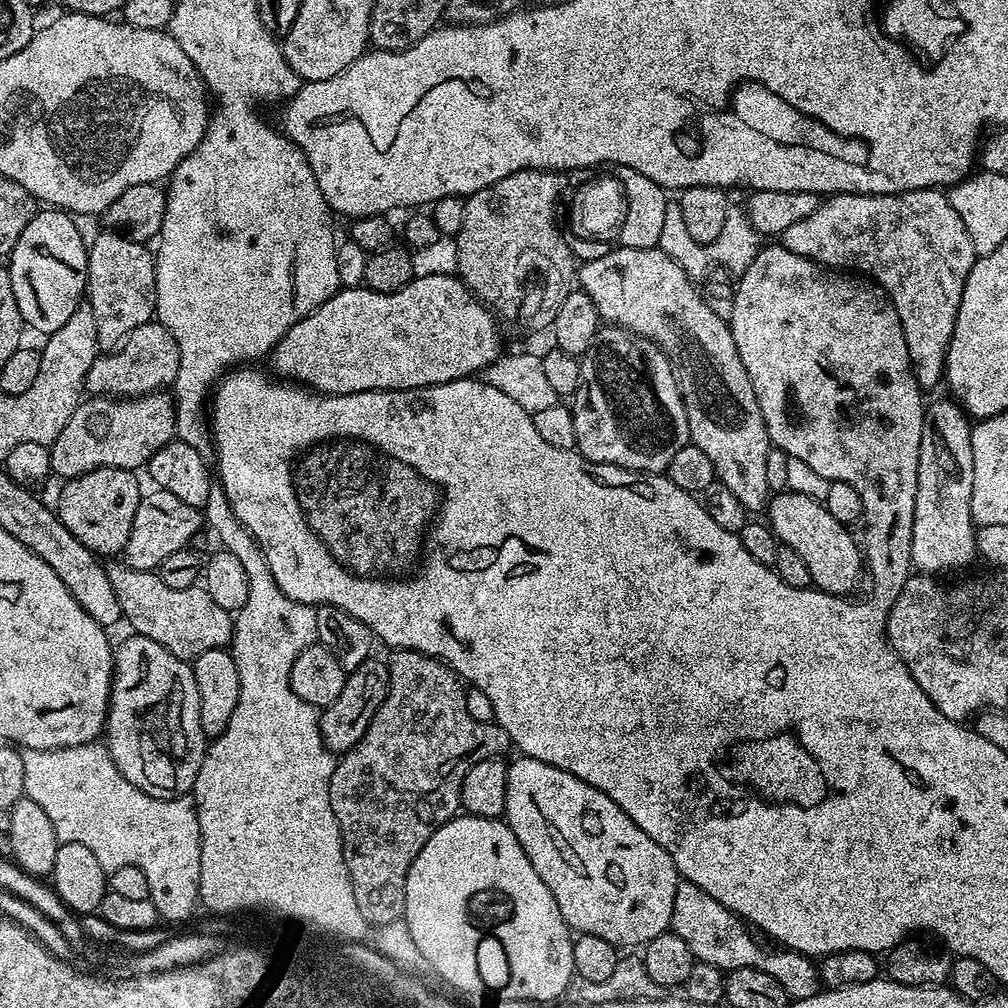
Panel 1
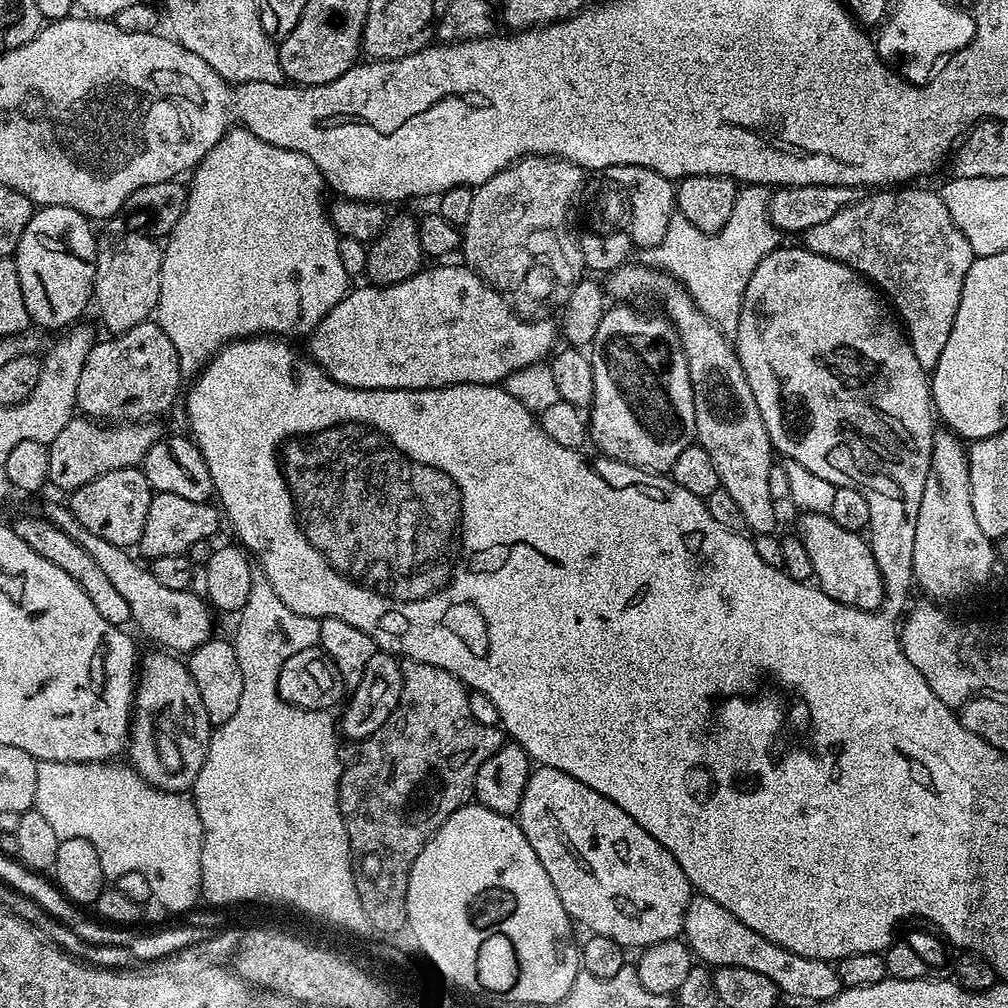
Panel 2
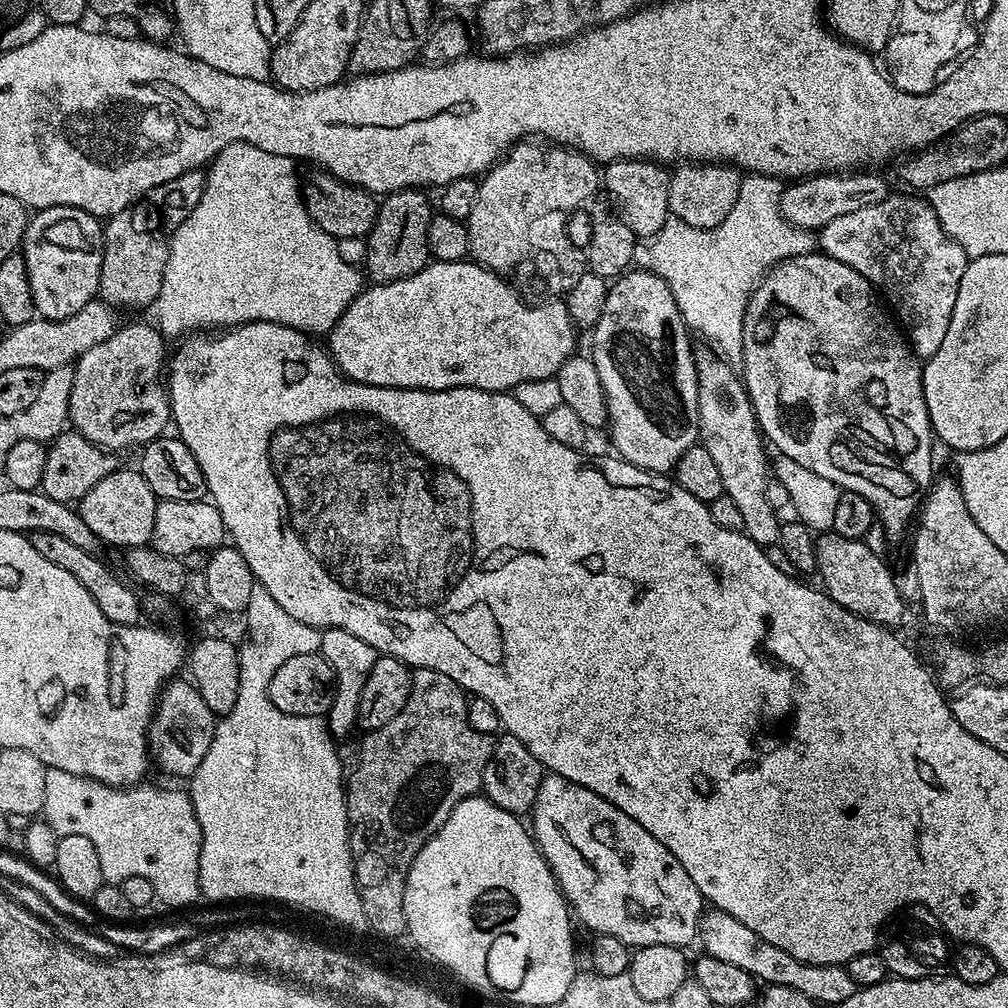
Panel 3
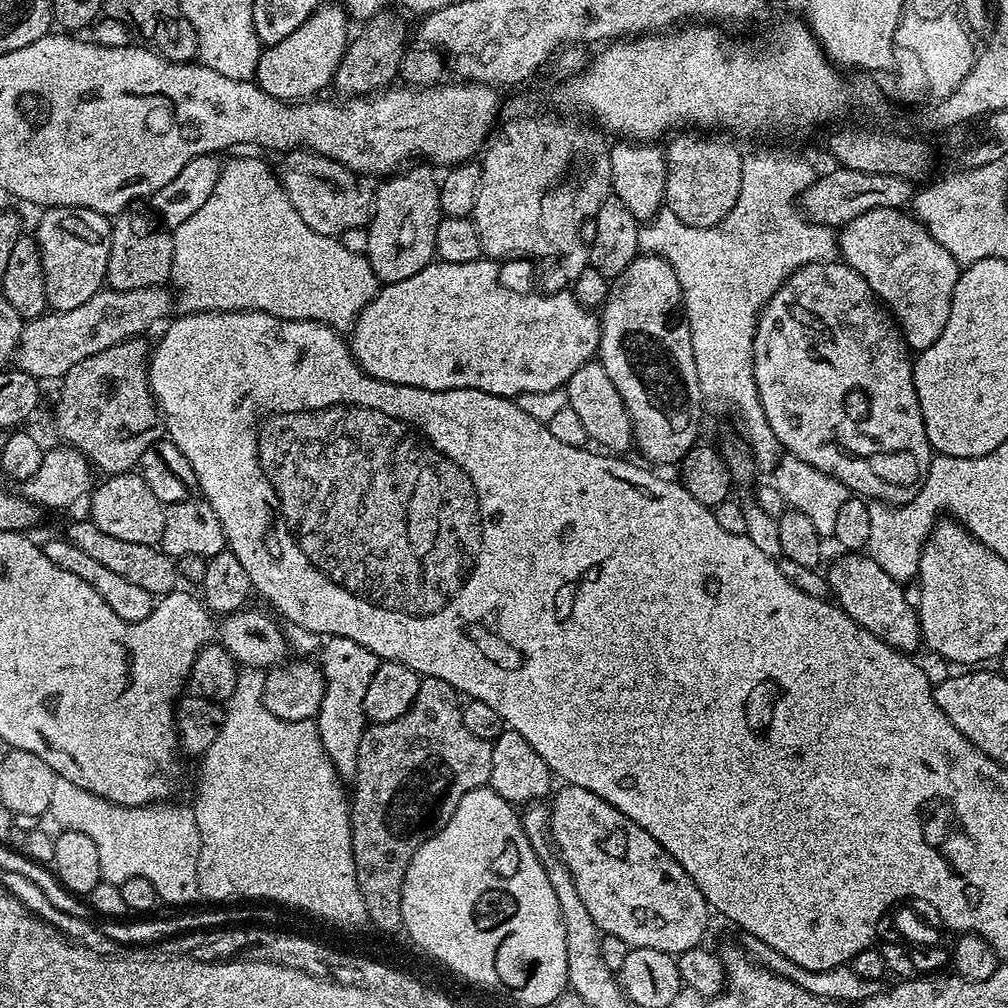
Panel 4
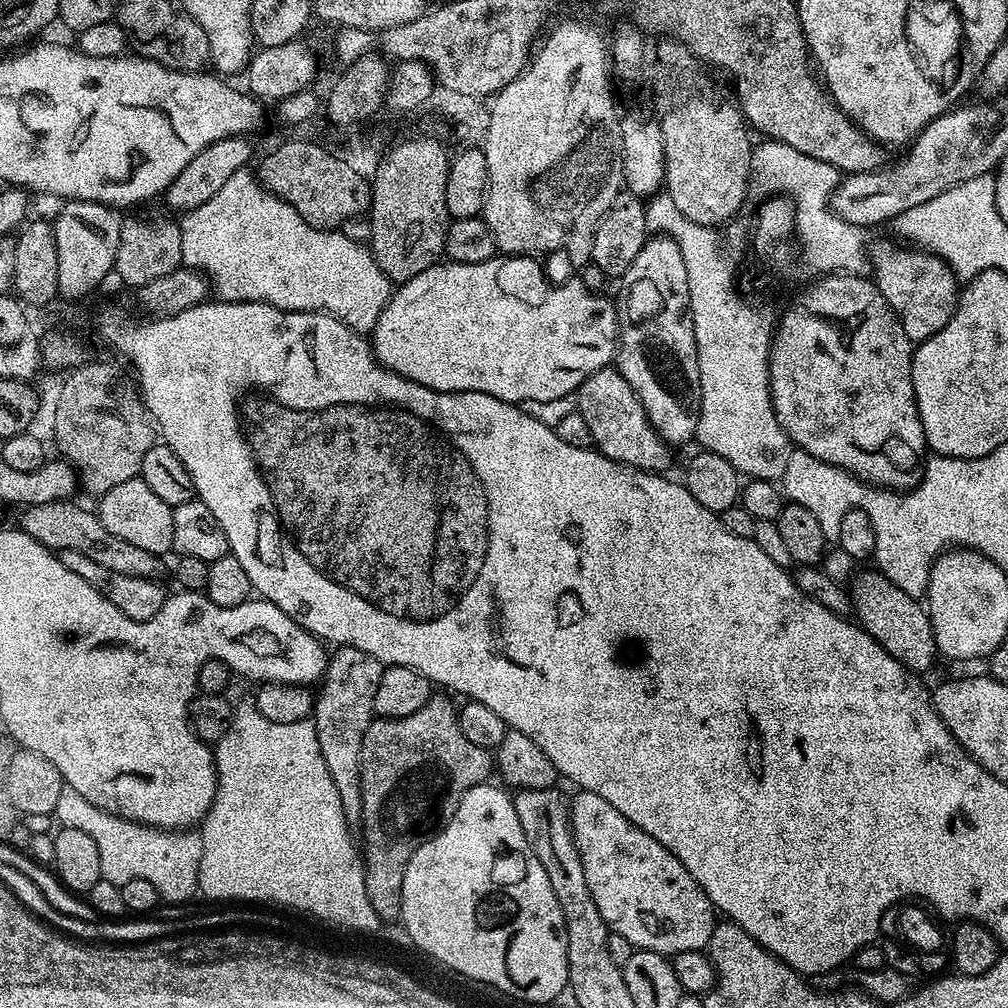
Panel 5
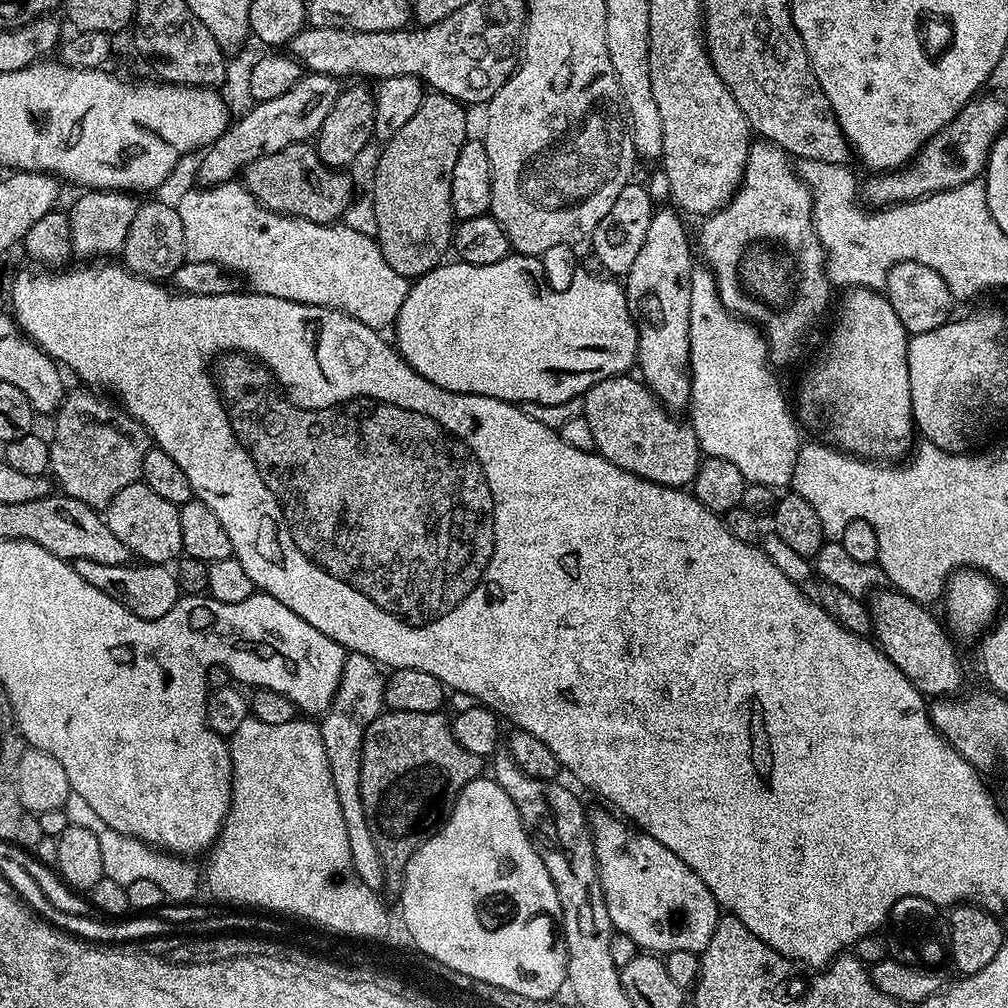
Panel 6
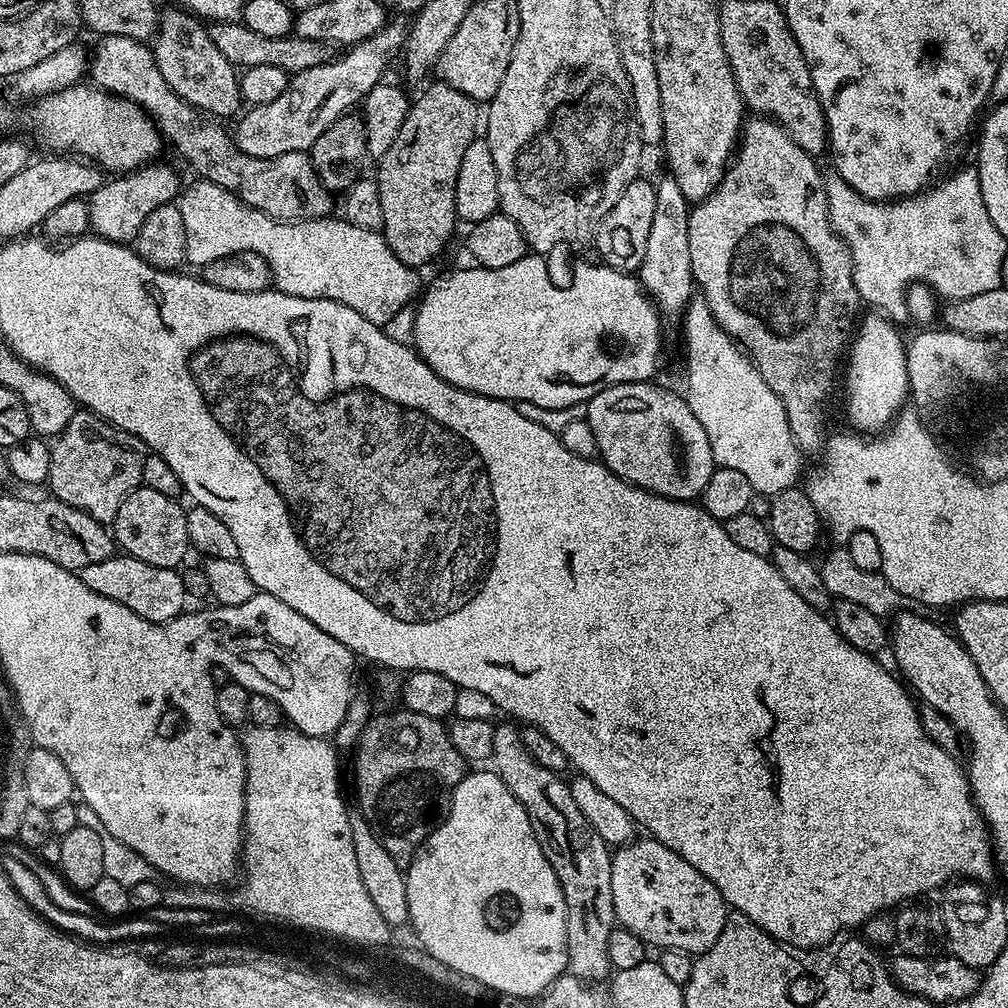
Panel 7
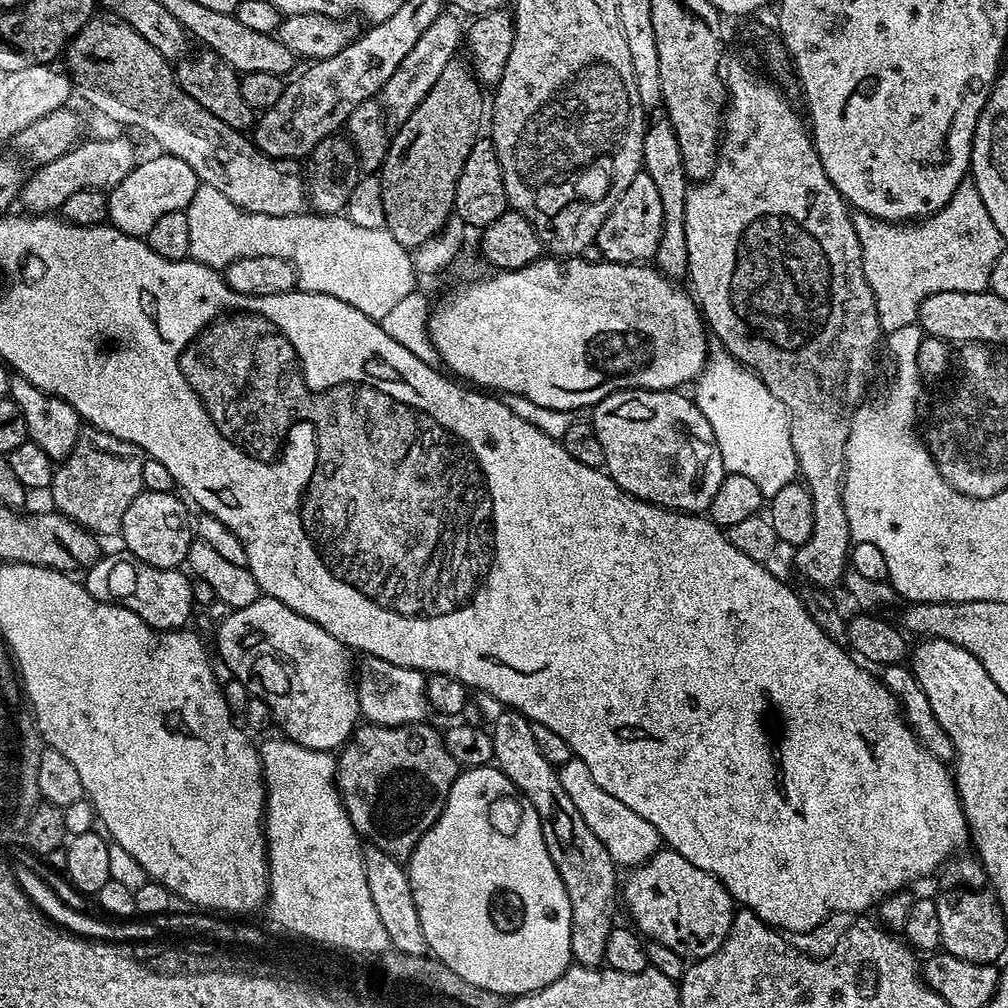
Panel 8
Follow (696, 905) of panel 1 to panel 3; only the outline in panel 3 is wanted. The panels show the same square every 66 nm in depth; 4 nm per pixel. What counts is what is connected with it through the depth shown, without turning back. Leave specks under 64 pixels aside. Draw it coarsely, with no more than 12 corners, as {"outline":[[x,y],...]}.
{"outline":[[705,911],[698,944],[813,1005],[857,990],[843,964],[798,962],[738,918]]}

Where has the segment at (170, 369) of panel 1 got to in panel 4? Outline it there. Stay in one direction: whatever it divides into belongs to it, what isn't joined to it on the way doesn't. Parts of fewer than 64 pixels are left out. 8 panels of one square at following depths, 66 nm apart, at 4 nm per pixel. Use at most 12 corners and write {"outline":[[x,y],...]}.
{"outline":[[123,340],[59,381],[56,432],[105,477],[166,429],[149,345]]}

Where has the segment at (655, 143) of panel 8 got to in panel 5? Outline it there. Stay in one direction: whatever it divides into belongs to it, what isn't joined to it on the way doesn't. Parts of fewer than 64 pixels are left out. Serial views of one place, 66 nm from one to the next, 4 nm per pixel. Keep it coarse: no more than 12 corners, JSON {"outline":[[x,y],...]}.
{"outline":[[644,241],[619,284],[615,367],[665,444],[700,388],[682,250]]}

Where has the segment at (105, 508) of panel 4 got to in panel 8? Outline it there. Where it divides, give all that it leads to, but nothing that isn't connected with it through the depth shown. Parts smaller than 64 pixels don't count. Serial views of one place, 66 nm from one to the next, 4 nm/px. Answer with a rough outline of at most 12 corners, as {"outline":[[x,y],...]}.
{"outline":[[140,492],[122,514],[125,549],[180,568],[194,539],[189,505]]}

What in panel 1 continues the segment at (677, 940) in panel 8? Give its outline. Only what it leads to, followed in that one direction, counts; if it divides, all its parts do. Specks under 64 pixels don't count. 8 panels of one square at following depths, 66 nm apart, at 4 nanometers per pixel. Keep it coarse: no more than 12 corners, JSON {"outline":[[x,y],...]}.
{"outline":[[521,755],[503,819],[573,933],[669,931],[674,858]]}

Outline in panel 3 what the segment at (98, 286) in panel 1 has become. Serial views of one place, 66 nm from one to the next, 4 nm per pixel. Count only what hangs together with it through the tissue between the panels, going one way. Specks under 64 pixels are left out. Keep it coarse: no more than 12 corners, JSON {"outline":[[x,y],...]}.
{"outline":[[131,211],[103,221],[99,299],[155,305],[168,245]]}

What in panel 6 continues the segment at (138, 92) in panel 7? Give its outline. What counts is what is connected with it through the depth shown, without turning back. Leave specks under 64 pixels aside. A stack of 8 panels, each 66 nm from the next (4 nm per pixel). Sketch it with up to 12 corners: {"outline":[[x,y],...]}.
{"outline":[[308,142],[244,167],[263,208],[337,223],[354,199],[348,174]]}

